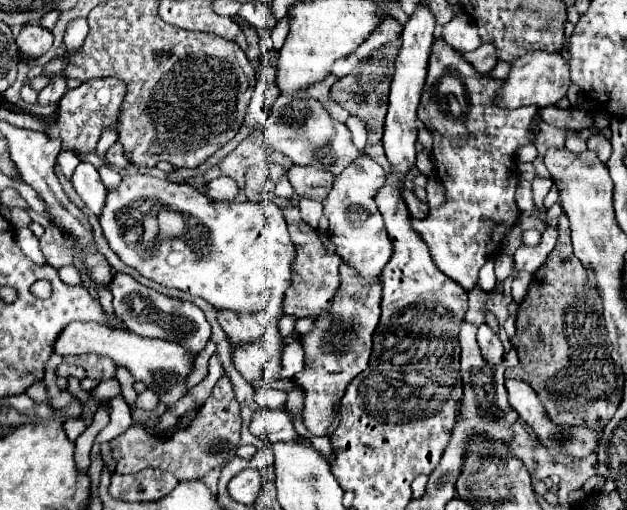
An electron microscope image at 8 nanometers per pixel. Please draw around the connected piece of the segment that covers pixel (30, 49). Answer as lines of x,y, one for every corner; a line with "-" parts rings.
24,25
16,39
16,45
22,55
38,59
52,47
52,33
40,25

